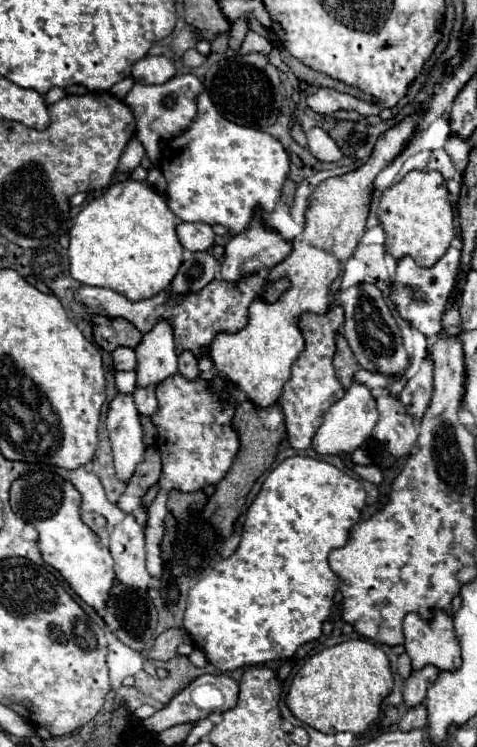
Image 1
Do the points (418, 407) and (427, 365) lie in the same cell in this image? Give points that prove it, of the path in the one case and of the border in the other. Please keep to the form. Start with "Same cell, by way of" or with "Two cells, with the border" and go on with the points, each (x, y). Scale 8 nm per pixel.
Same cell, by way of (426, 394)

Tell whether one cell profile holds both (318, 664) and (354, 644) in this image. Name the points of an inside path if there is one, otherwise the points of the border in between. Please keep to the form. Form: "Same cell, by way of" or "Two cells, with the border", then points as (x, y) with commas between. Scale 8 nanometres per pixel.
Same cell, by way of (316, 660)

